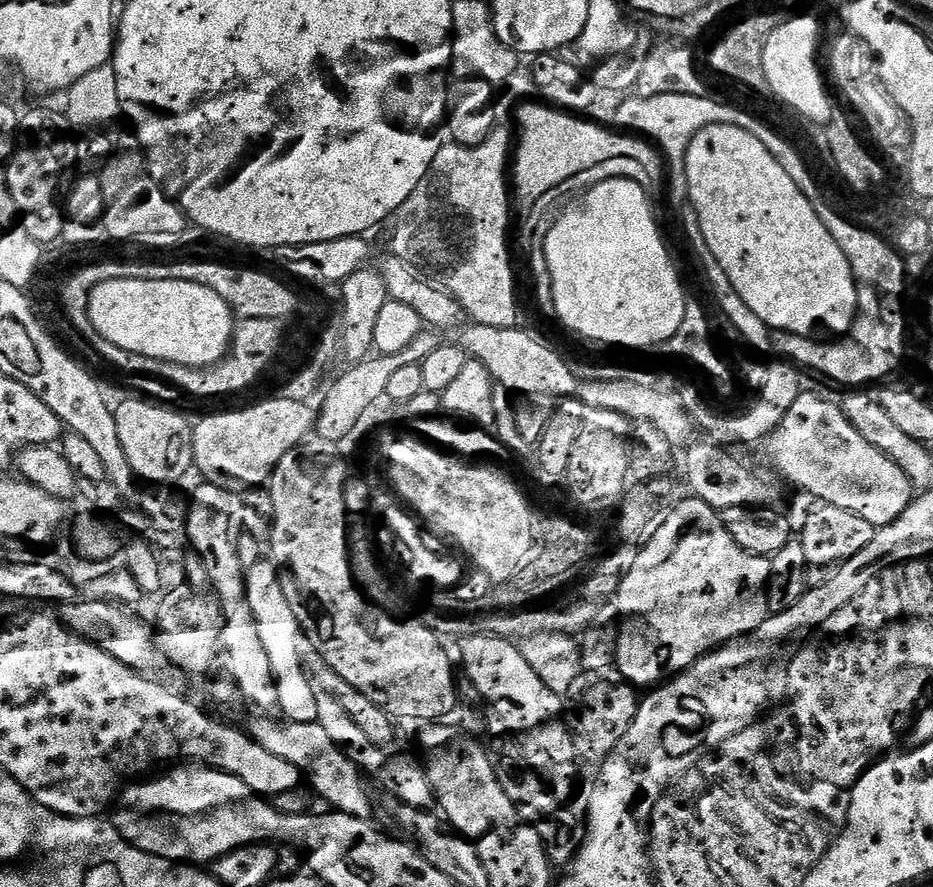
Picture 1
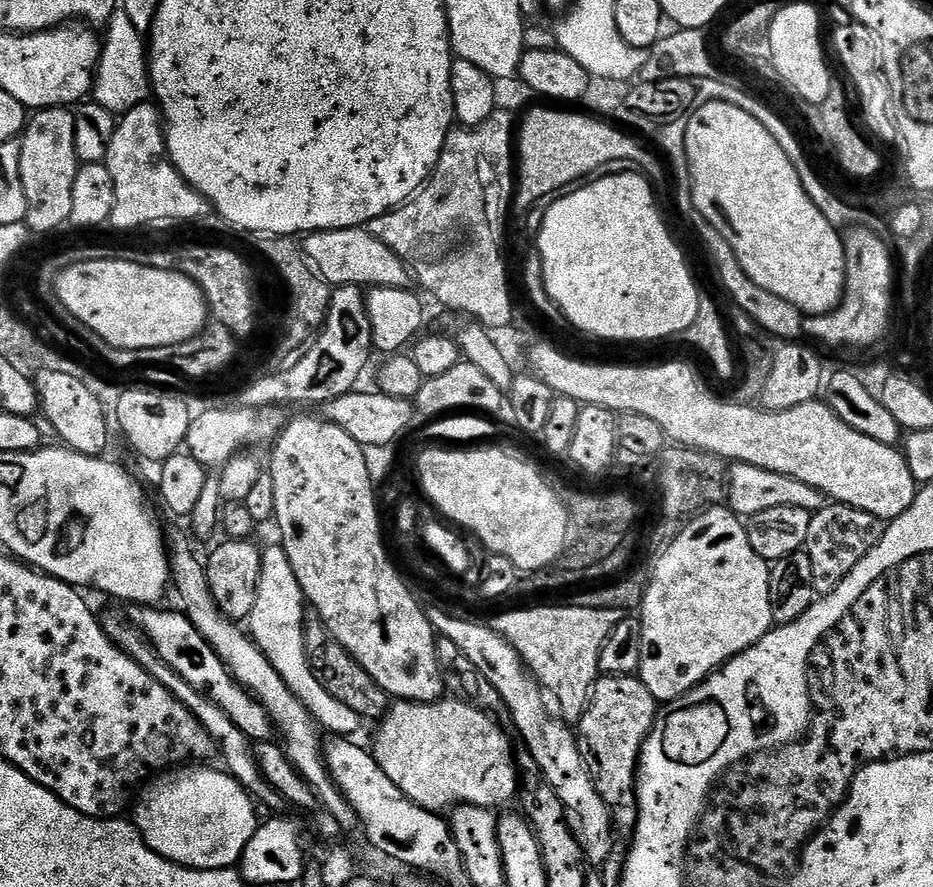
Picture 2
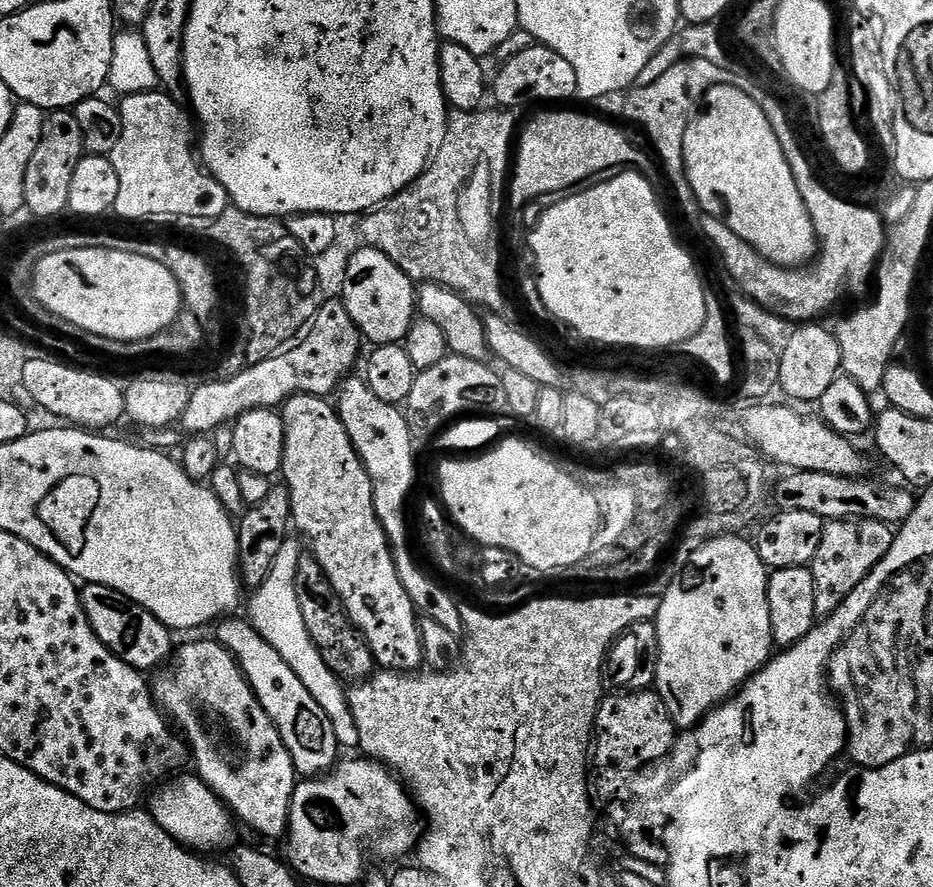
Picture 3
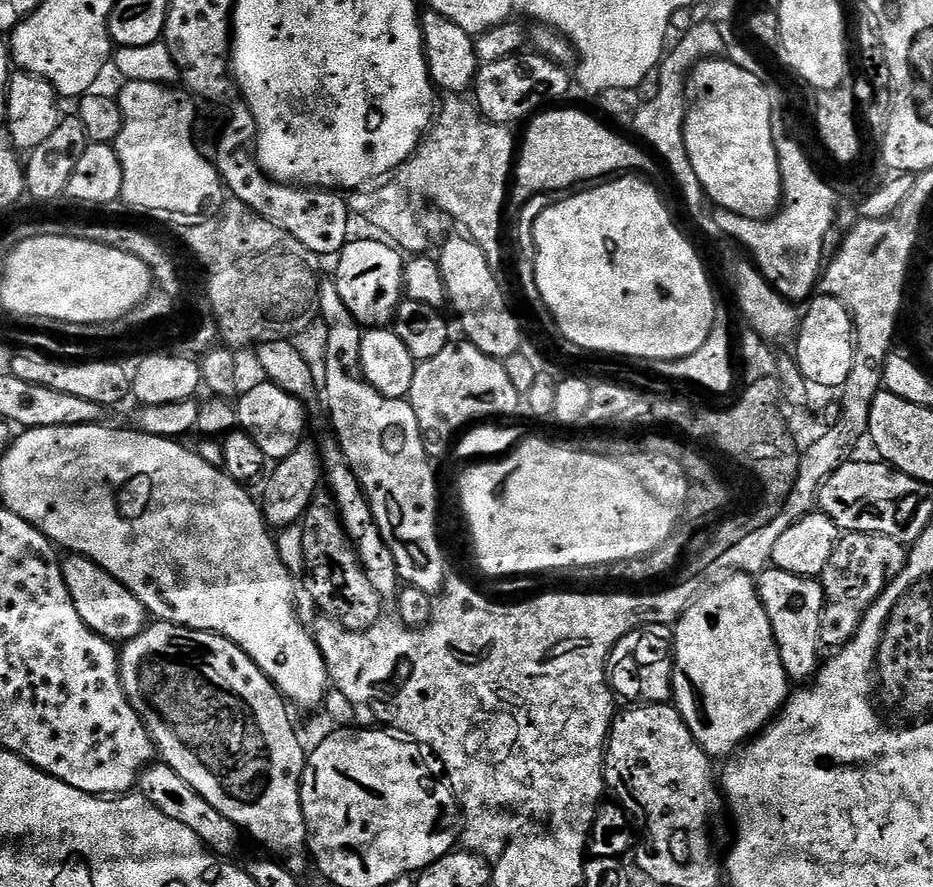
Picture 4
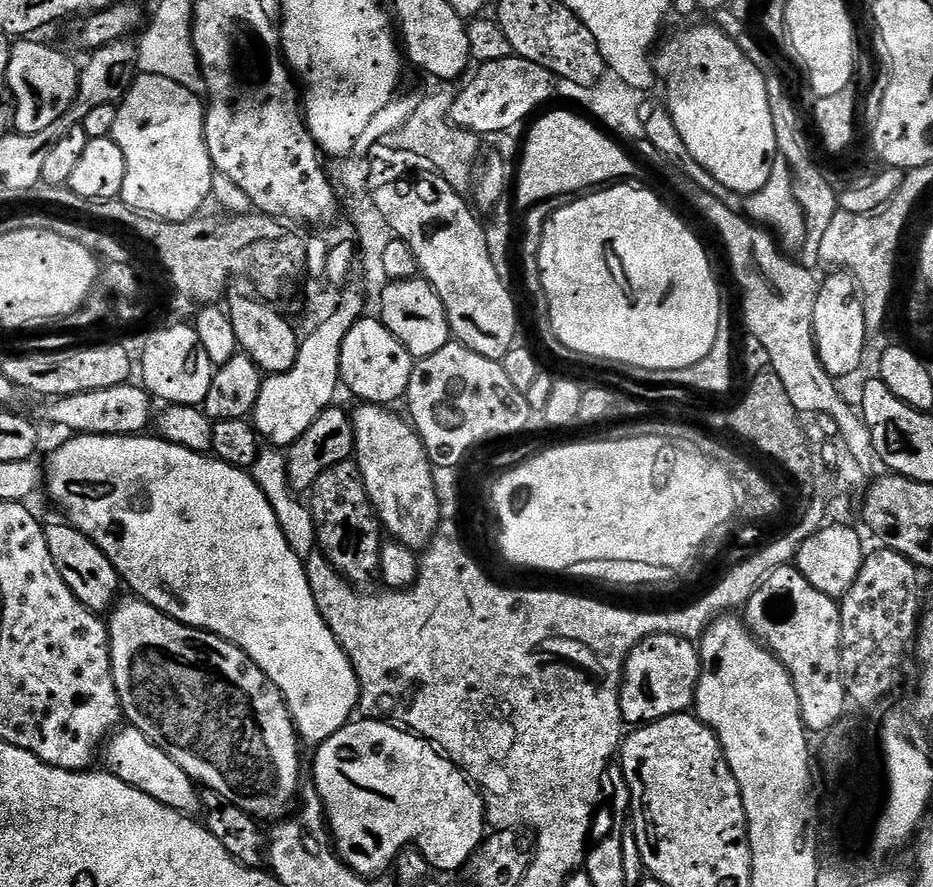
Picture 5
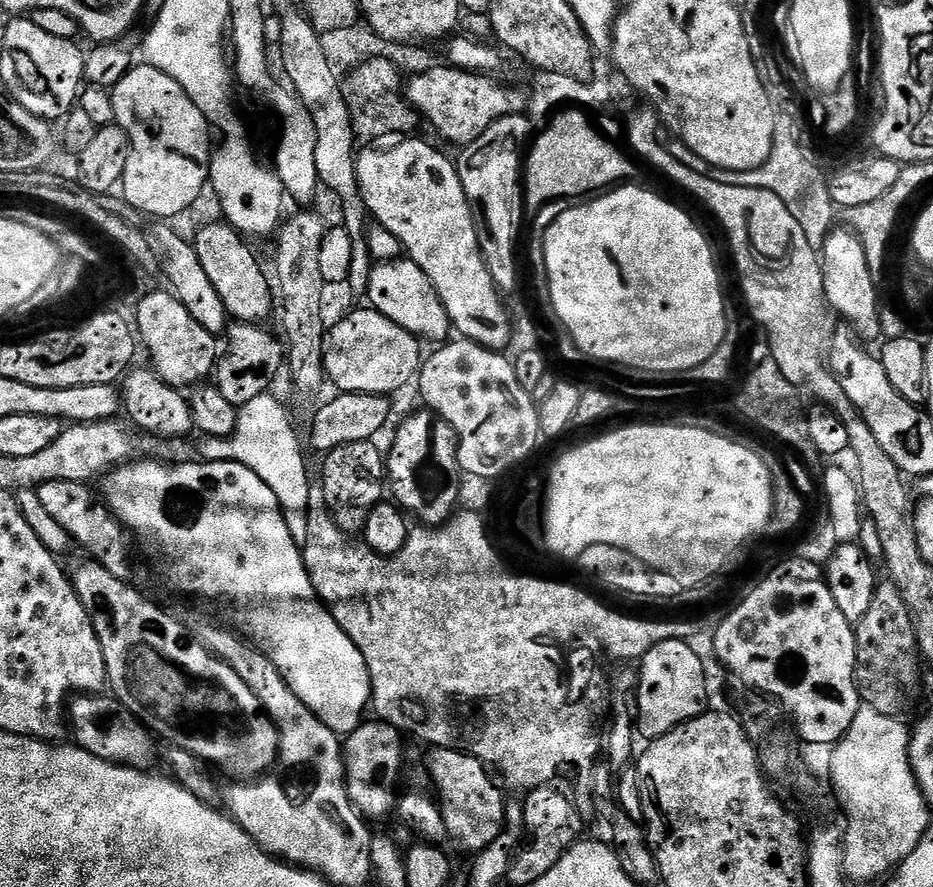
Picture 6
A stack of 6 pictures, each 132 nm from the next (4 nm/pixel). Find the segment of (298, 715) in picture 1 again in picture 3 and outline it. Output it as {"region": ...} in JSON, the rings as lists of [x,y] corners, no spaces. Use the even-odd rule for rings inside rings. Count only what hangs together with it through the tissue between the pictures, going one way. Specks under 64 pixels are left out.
{"region":[[[285,539],[282,550],[278,550],[278,558],[274,558],[274,566],[270,566],[270,574],[260,583],[256,596],[248,604],[247,619],[258,630],[258,634],[270,646],[278,650],[291,670],[298,674],[303,685],[310,690],[315,701],[326,710],[331,725],[334,726],[335,737],[341,749],[359,749],[358,726],[354,722],[354,714],[348,705],[348,694],[339,676],[326,666],[322,654],[314,646],[310,632],[306,630],[306,622],[302,622],[302,610],[298,607],[298,562],[302,555],[302,544],[299,539]]]}

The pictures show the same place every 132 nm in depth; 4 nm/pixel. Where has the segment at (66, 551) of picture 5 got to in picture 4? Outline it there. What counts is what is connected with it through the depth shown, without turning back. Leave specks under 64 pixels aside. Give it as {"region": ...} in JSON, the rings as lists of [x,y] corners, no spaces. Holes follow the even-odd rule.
{"region":[[[68,554],[60,565],[62,578],[66,582],[66,590],[70,590],[70,598],[74,602],[74,610],[82,617],[82,622],[90,626],[102,638],[112,641],[117,646],[129,644],[138,634],[142,634],[150,623],[150,613],[143,602],[131,592],[118,578],[114,578],[102,566],[98,566],[90,558]]]}

